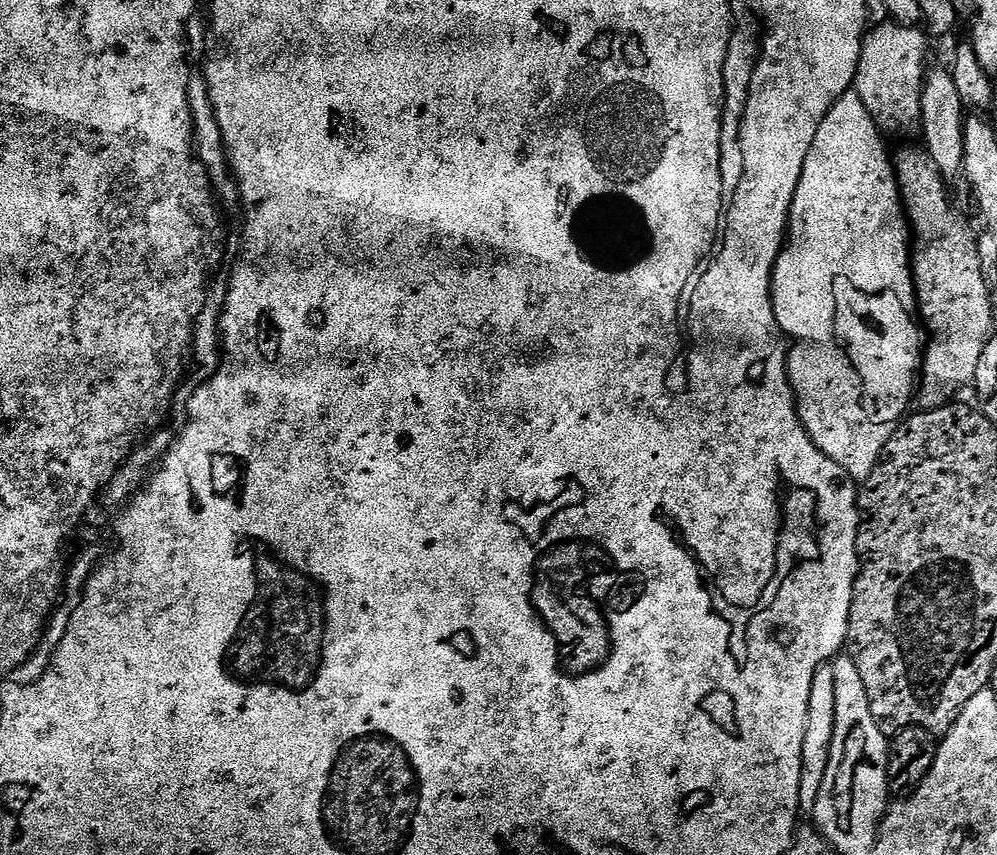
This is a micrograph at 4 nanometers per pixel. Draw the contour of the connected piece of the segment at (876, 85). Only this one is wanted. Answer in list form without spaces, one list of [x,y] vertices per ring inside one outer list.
[[[887,22],[869,31],[860,46],[854,91],[885,133],[908,128],[920,119],[920,89],[926,79],[924,59],[928,56],[925,33],[919,27]]]

